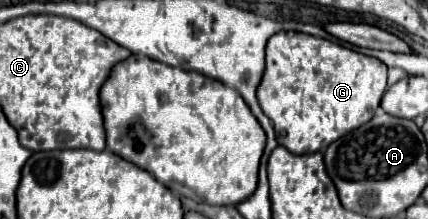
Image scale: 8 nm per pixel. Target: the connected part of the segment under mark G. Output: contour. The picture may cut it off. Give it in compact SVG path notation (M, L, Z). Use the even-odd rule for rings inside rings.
M281 31L269 37L265 57L265 73L257 87L257 99L263 113L271 119L277 135L277 143L287 147L291 153L315 153L325 149L329 143L347 135L349 131L367 123L385 93L387 65L375 57L367 57L353 49L347 49L329 39L311 37L307 33Z

